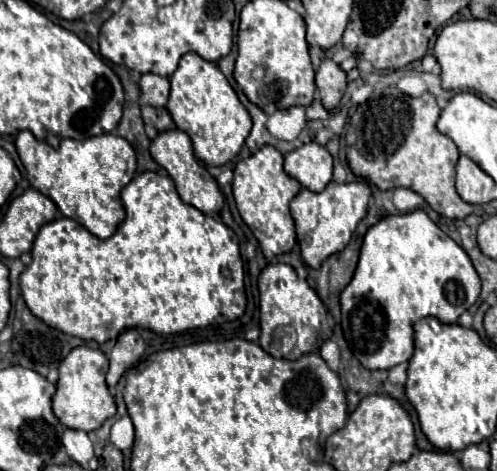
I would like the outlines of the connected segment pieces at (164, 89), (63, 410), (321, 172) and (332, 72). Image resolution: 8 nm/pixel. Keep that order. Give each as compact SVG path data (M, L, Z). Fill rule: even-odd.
M146 73L140 79L140 91L142 91L142 99L148 105L164 107L168 101L168 95L170 95L170 81L166 77Z
M76 347L72 349L66 359L60 363L60 379L56 383L56 393L52 397L54 415L70 429L94 431L102 427L102 423L116 415L116 403L106 387L106 371L109 361L100 349L90 347Z
M316 141L284 155L284 171L310 191L322 191L332 181L332 155Z
M330 57L322 59L316 71L316 87L326 109L334 109L346 91L346 73Z

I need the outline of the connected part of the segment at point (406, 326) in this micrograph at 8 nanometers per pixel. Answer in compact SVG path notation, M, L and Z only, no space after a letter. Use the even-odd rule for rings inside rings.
M422 209L412 213L390 215L378 221L364 235L360 259L352 281L340 295L342 329L354 357L366 369L392 369L412 357L414 351L414 323L422 317L438 317L442 323L456 323L480 295L480 277L468 253L450 239Z

